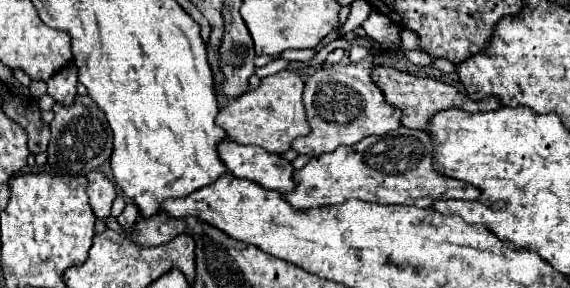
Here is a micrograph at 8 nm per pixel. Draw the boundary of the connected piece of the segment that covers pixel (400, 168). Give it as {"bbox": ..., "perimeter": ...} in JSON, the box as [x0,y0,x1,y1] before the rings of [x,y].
{"bbox":[286,126,480,208],"perimeter":[[[400,126],[392,134],[368,136],[352,146],[340,146],[334,152],[314,156],[296,172],[296,190],[286,194],[294,208],[318,208],[344,204],[350,198],[376,204],[410,204],[430,208],[436,200],[446,198],[480,198],[480,190],[472,184],[442,176],[434,170],[434,142],[426,130],[410,130]]]}

